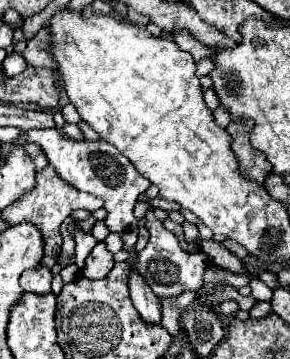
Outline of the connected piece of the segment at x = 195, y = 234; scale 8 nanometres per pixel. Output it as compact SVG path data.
M185 221L185 223L183 223L183 233L185 233L185 241L197 245L197 251L199 251L199 229L197 229L193 223Z

